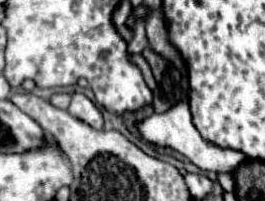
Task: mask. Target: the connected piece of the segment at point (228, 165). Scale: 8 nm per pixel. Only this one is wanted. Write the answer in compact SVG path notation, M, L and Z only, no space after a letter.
M183 99L181 103L177 103L175 107L171 107L167 113L153 113L151 117L145 117L143 121L135 123L137 131L141 133L141 137L147 143L159 145L159 147L171 147L175 151L179 151L181 155L185 155L193 165L197 165L203 171L215 171L215 173L231 173L233 169L239 167L239 163L245 159L245 155L241 151L235 149L223 149L215 143L205 141L199 131L195 129L193 121L191 121L191 111L187 101Z

